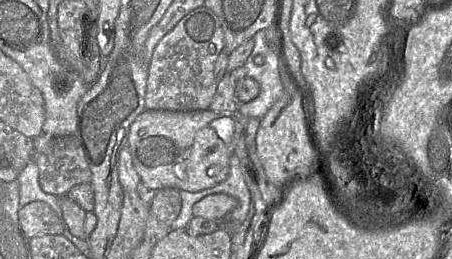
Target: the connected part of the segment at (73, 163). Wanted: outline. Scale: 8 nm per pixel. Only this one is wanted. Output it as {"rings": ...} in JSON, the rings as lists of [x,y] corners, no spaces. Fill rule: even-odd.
{"rings":[[[41,134],[34,138],[33,160],[39,168],[41,189],[57,197],[64,196],[75,185],[91,183],[92,173],[84,149],[76,135],[50,136]]]}

